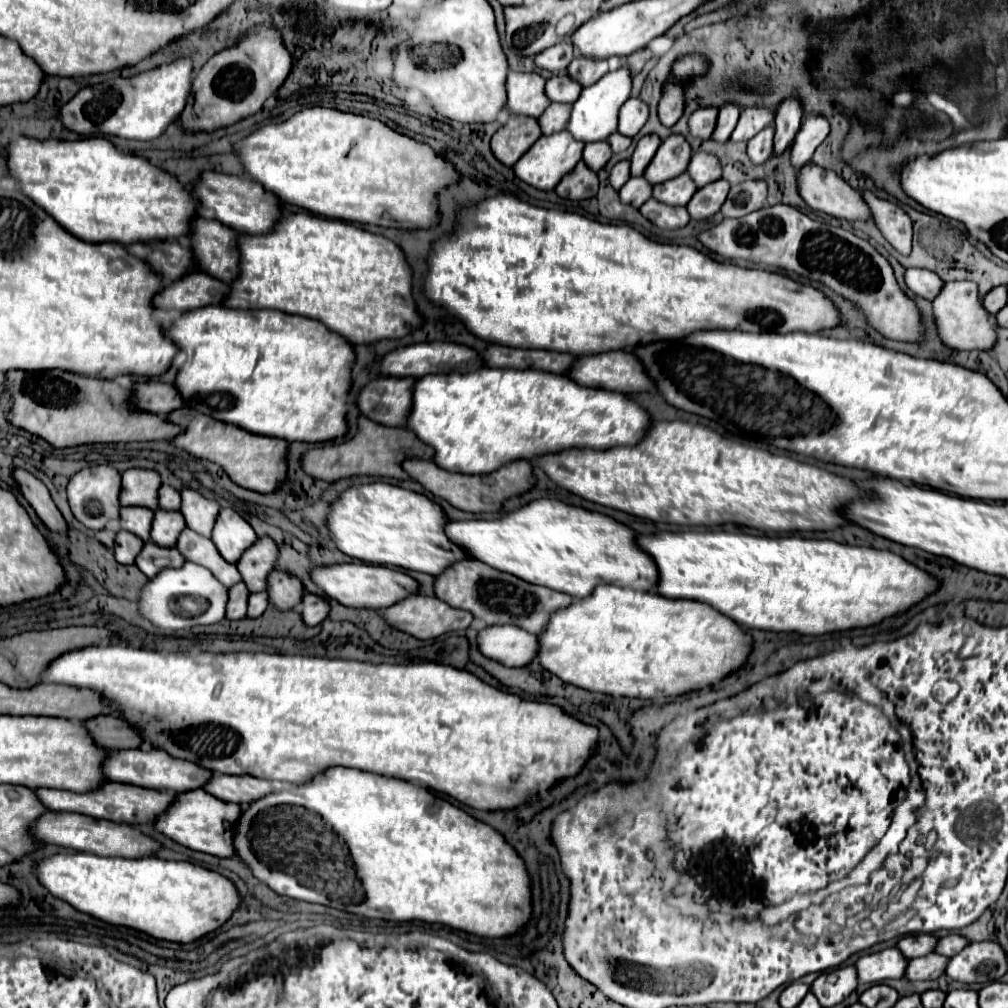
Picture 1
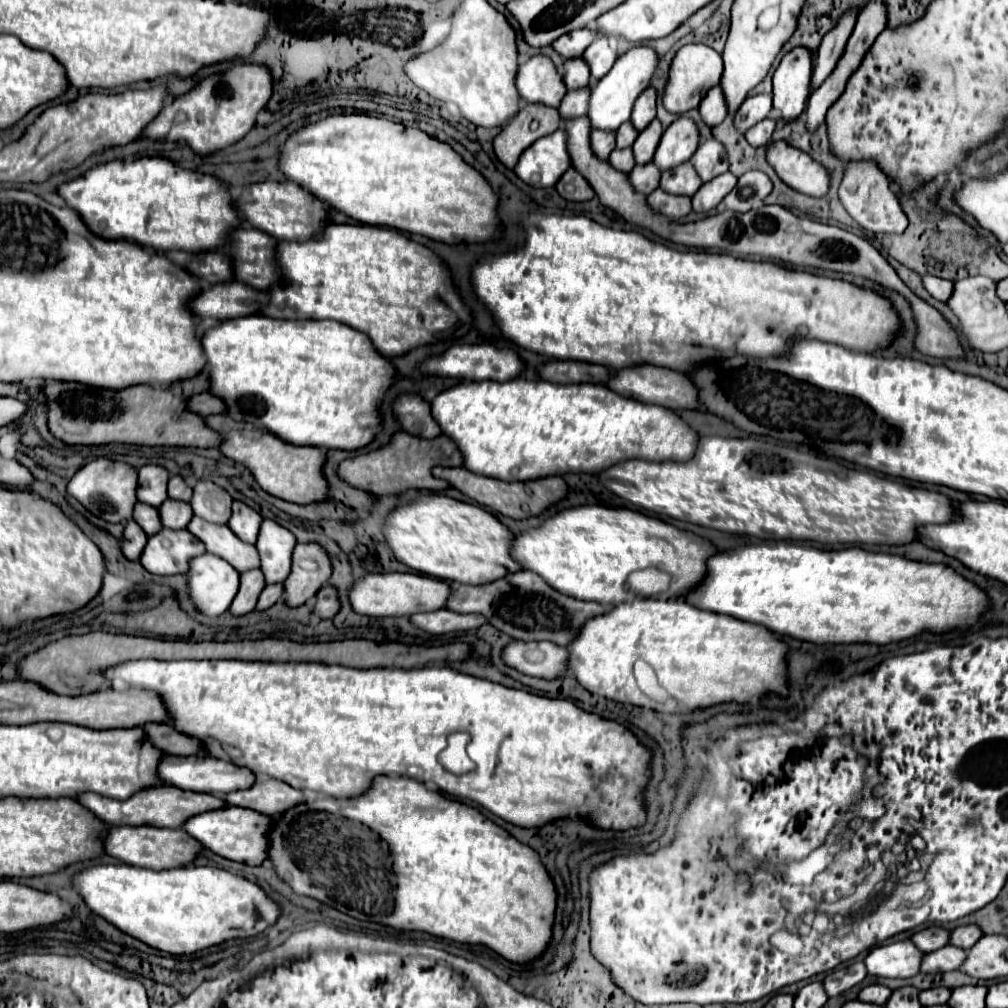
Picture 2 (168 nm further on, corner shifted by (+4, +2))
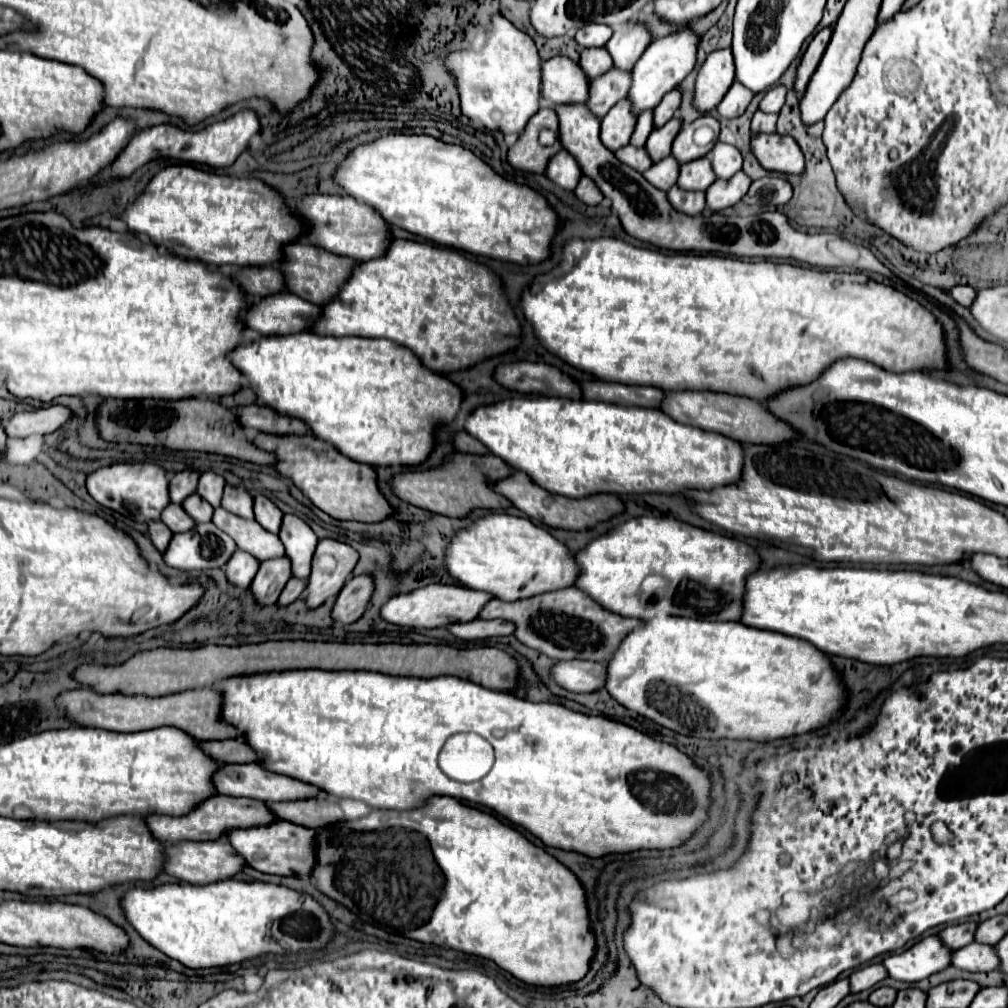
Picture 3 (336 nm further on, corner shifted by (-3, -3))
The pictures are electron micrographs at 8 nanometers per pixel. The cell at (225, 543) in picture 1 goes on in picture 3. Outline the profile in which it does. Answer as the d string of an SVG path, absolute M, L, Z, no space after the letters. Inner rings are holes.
M255 496L253 500L253 512L255 512L255 520L271 534L279 532L281 526L281 510L265 496Z

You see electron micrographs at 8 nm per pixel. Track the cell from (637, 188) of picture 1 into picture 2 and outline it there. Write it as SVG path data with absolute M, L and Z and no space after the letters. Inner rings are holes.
M646 163L646 165L636 165L630 171L630 181L640 193L650 195L650 191L654 191L658 187L660 175L662 175L662 171L658 171L658 167L654 163Z

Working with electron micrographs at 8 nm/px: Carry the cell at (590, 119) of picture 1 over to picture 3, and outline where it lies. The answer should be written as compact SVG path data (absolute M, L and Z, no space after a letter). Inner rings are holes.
M681 28L665 38L653 40L647 46L643 56L637 60L637 64L631 70L631 86L627 92L627 100L631 102L631 114L639 116L645 110L653 110L669 90L677 88L677 84L695 66L697 44L699 44L699 38L695 36L695 32L691 32L689 28Z

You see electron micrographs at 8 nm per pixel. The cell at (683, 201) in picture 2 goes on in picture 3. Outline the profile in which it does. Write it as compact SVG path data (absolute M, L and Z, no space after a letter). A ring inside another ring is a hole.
M673 186L667 192L667 198L669 198L669 204L677 212L685 212L689 216L697 216L705 208L705 194L703 192L685 192L685 190Z

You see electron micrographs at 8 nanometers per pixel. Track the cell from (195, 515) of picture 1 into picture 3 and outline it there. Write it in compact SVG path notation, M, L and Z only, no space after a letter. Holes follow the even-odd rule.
M225 486L221 496L221 508L233 512L239 518L253 520L253 498L243 486Z

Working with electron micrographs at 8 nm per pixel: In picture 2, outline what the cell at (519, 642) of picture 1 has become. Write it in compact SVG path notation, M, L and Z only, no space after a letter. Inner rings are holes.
M512 641L504 649L506 665L518 669L524 675L540 679L560 679L566 673L566 647L550 641L522 643Z

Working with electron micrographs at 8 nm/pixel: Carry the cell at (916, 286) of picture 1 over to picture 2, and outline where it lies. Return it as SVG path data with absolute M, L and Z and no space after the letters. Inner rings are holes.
M924 275L924 287L928 289L928 293L938 299L938 301L948 301L950 295L952 295L952 289L954 289L954 283L952 281L946 281L946 279L940 279L940 277L932 277L932 275Z

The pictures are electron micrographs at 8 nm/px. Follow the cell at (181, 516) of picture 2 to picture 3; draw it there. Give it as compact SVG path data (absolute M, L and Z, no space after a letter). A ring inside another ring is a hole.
M191 494L183 500L183 510L193 518L195 524L203 524L203 522L209 522L211 520L211 514L213 514L213 508L209 504L205 504L205 500L201 500L197 494Z

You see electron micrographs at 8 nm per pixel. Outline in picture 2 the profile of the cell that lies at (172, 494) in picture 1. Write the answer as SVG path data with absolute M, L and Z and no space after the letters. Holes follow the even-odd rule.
M172 475L170 483L168 483L168 497L180 499L180 501L190 501L190 495L192 495L192 485L188 485L182 475Z

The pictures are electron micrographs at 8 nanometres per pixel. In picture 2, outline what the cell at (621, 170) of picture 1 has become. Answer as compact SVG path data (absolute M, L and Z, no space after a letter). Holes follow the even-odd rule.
M614 149L608 157L608 161L618 169L618 171L624 171L624 173L630 173L632 167L636 165L634 163L634 155L632 155L632 149Z

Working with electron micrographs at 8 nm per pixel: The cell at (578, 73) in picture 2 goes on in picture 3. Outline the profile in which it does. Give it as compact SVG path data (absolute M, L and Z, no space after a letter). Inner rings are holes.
M587 48L581 52L581 60L579 60L585 76L589 80L595 80L597 76L601 76L603 72L607 72L613 66L613 60L609 60L609 54L605 52L605 48Z

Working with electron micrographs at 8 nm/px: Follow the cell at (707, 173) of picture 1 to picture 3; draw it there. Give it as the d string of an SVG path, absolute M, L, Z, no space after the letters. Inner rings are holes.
M717 142L713 146L713 150L709 152L709 160L711 160L715 176L723 178L723 180L729 180L733 174L737 174L741 170L739 150L725 142Z

